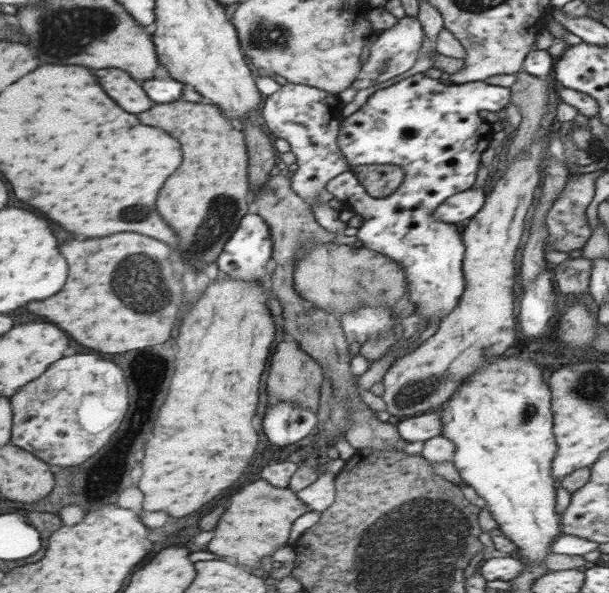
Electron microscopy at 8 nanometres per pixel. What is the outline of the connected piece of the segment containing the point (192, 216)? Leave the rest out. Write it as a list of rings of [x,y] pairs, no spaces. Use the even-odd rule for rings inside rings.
[[[179,99],[167,105],[155,105],[151,111],[141,113],[139,121],[165,129],[181,143],[183,163],[179,171],[165,181],[157,197],[157,213],[183,239],[179,249],[189,253],[183,261],[202,271],[209,263],[217,261],[241,218],[253,209],[245,135],[226,118],[223,110],[207,101],[193,103]]]

